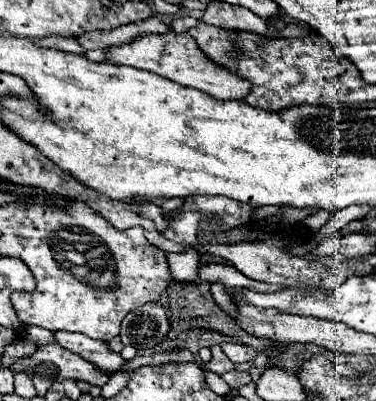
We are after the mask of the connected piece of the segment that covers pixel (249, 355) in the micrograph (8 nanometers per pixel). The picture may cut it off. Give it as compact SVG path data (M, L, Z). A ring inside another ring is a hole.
M223 343L221 345L223 353L233 361L233 363L243 363L243 361L253 361L257 357L255 349L239 345L239 343Z

